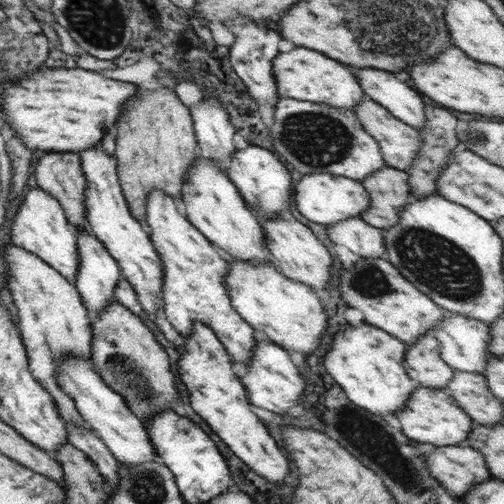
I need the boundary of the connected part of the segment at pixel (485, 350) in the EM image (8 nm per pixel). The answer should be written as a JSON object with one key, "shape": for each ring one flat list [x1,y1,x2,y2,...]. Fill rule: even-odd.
{"shape":[[445,312,445,317,430,330,433,337,440,343,440,355,447,366,454,372,470,372,481,374,486,372,486,364,490,358,490,327,488,323,475,318,468,318,458,313]]}

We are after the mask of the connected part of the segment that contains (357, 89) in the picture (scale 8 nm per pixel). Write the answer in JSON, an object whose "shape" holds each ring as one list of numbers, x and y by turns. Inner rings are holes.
{"shape":[[306,48,280,52,274,60,274,78,278,84,278,96,282,98,295,98,339,109,354,109,362,99,367,98,356,76,340,62]]}

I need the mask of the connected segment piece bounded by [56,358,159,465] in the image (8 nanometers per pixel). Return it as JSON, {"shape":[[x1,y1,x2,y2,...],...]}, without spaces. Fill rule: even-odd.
{"shape":[[66,358,66,361,62,361,62,366,58,366,56,379,61,389,74,401,80,417,90,425,90,429,102,439,120,463,141,465,152,461,159,462,144,421,130,412,121,394,106,386,106,382,103,382,94,370,92,360]]}

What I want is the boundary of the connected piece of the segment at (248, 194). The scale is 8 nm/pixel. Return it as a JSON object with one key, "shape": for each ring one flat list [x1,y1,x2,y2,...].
{"shape":[[249,145,242,150,235,150,226,170,229,179,240,191,243,199,257,210,257,218,276,218,280,210,288,210,292,196,292,174,284,164,267,148]]}

